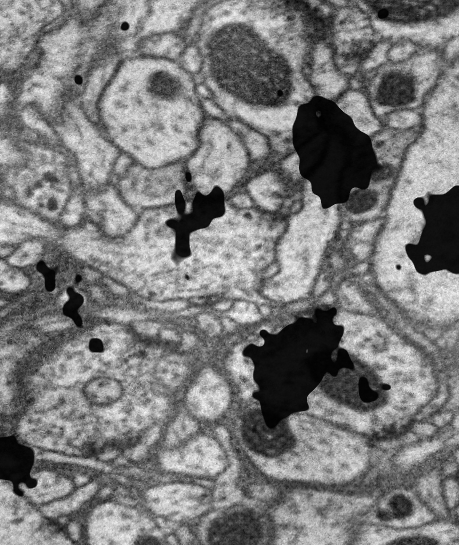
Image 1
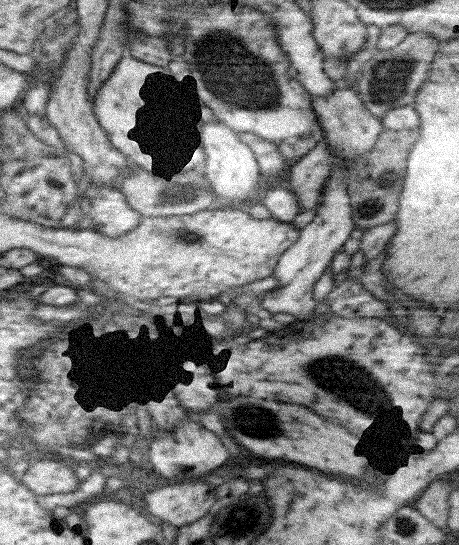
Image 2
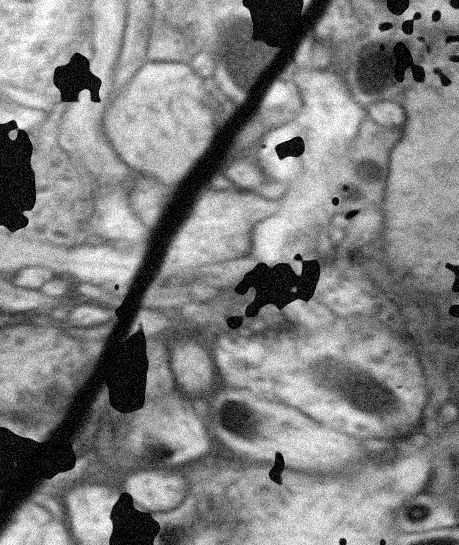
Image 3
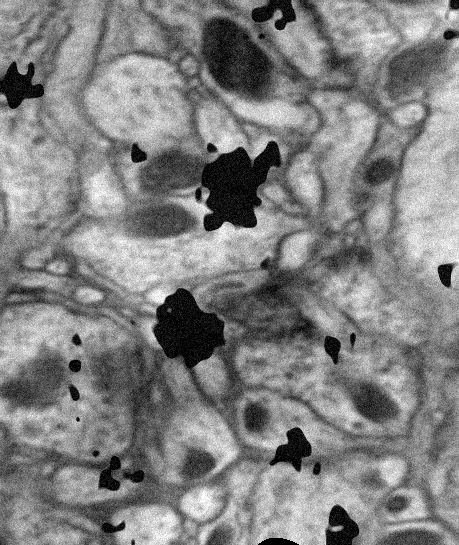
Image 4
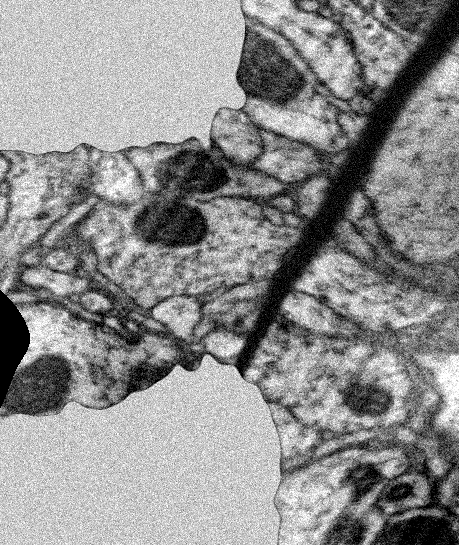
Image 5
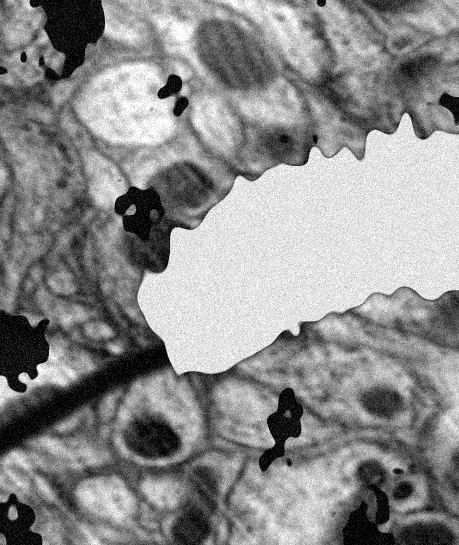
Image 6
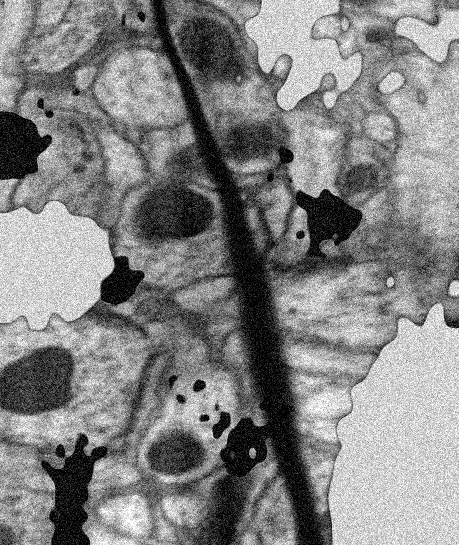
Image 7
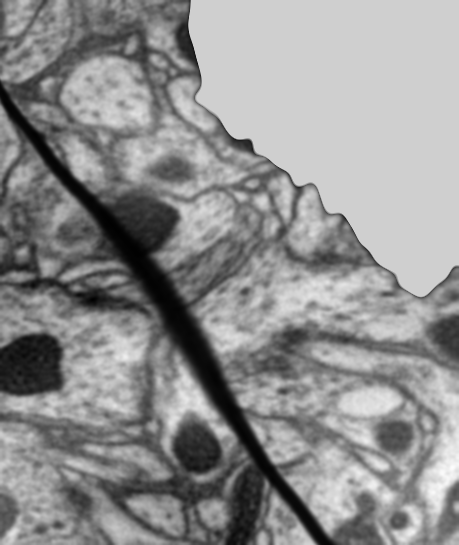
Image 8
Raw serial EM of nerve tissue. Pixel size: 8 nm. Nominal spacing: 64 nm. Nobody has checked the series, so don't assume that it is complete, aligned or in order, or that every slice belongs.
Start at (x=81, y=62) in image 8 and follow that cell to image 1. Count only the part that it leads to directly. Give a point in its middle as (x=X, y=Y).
(x=151, y=110)

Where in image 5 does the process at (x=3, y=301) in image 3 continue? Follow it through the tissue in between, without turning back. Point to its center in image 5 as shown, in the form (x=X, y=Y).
(x=59, y=284)

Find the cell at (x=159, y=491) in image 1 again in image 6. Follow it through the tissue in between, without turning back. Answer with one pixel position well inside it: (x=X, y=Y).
(x=166, y=494)

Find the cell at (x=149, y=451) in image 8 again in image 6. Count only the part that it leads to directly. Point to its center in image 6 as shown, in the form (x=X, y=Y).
(x=83, y=453)

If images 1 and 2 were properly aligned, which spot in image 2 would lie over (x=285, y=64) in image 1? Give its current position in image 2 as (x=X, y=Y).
(x=273, y=68)

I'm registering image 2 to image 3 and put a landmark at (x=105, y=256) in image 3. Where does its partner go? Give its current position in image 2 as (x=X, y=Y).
(x=89, y=240)

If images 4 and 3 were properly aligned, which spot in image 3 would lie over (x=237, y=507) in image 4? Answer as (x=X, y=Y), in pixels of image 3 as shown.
(x=198, y=503)

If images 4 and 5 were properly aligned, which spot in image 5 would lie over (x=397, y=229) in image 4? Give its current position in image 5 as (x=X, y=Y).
(x=371, y=218)

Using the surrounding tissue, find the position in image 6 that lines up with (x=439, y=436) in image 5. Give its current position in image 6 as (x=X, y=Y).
(x=442, y=437)

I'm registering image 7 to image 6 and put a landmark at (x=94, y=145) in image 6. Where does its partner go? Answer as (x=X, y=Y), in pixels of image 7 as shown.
(x=112, y=129)

